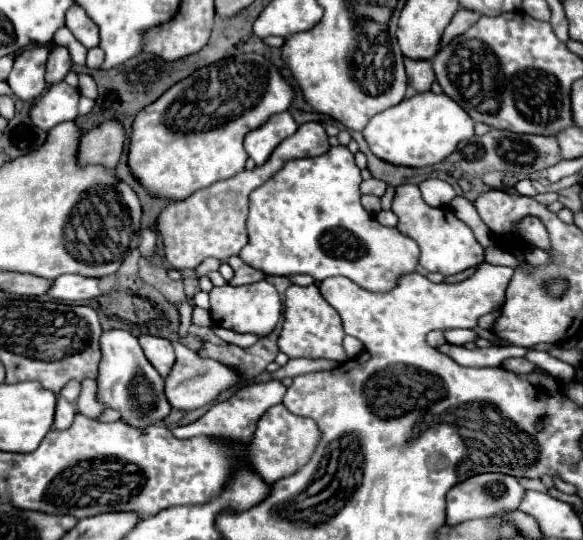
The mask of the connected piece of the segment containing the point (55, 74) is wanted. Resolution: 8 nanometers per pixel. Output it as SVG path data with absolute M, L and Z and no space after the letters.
M53 46L53 50L49 52L49 58L47 58L47 74L45 74L45 80L47 84L55 84L55 82L61 82L65 78L65 74L71 70L71 56L69 56L69 50L65 46Z

